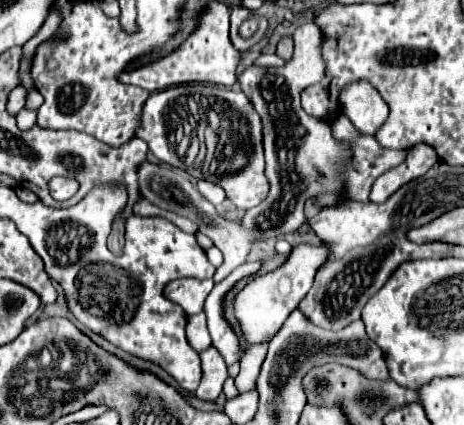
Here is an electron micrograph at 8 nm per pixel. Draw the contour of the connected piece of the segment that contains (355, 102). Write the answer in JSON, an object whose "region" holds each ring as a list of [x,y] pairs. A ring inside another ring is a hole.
{"region":[[[364,79],[346,87],[346,101],[350,101],[350,121],[362,135],[376,135],[378,127],[388,119],[386,101]]]}

